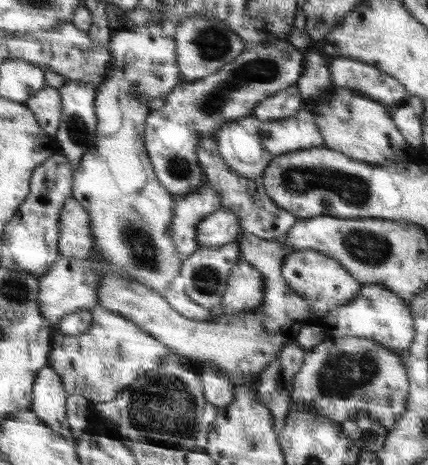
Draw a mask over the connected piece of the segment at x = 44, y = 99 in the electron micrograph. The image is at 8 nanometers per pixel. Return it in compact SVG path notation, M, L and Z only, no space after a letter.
M46 86L41 88L31 99L24 102L27 105L33 105L33 113L37 113L37 121L45 133L55 137L60 129L63 109L61 109L61 93L54 87Z

